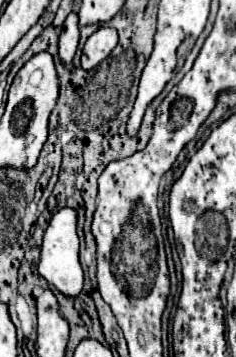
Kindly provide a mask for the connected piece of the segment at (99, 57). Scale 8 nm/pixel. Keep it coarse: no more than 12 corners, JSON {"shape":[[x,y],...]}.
{"shape":[[99,27],[85,41],[81,67],[97,67],[117,45],[113,27]]}

